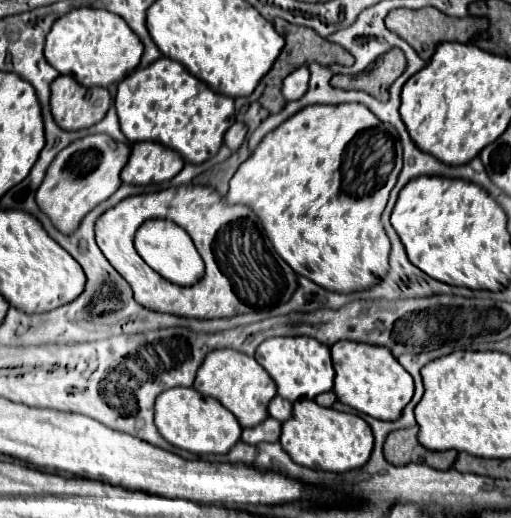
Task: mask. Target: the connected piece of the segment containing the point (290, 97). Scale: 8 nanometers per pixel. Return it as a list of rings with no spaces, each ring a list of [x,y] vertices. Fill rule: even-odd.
[[[303,65],[299,69],[295,69],[293,73],[287,75],[287,79],[283,81],[283,97],[287,101],[295,101],[301,99],[307,91],[307,83],[309,83],[309,69]]]

